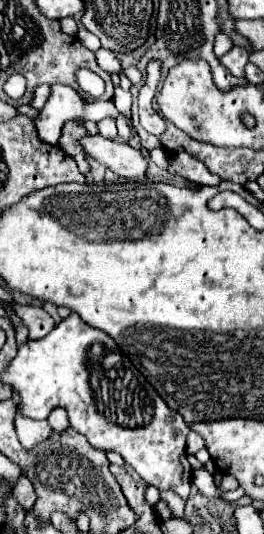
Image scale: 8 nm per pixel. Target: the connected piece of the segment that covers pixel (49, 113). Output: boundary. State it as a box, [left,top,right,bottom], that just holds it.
[34,85,118,145]

